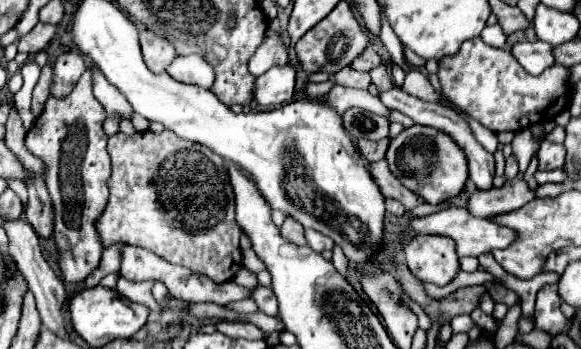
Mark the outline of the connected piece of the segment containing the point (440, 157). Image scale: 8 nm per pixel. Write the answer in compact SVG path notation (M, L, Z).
M413 124L411 128L405 128L397 138L391 140L385 158L389 170L397 176L397 180L411 192L425 198L425 202L429 204L451 202L455 196L459 196L469 178L467 154L463 152L463 148L451 142L445 132L439 132L431 126Z

